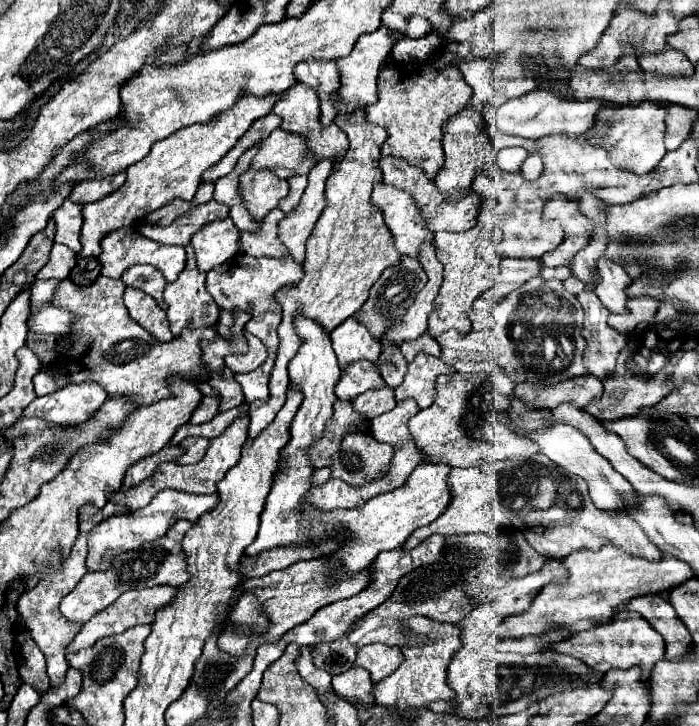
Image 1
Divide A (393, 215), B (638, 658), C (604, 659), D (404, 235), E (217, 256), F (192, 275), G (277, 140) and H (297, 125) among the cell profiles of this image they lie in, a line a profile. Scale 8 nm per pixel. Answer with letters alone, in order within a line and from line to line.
A D
B C
E
F
G
H

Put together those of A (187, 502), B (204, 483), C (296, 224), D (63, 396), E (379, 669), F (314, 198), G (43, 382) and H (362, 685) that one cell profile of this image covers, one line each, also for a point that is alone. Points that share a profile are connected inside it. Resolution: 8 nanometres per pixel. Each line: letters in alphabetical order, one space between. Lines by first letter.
A
B
C F
D
E
G
H

